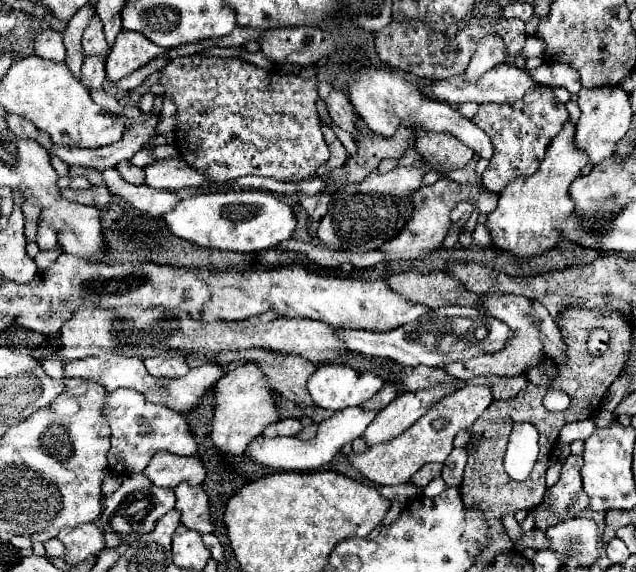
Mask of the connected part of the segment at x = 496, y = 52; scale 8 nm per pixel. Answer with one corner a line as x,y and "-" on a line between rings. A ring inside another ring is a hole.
487,35
485,39
479,41
479,47
471,57
471,63
467,65
463,77
465,81
477,81
479,77
483,77
483,73
493,69
495,65
501,65
503,61
507,61
503,43
497,37

